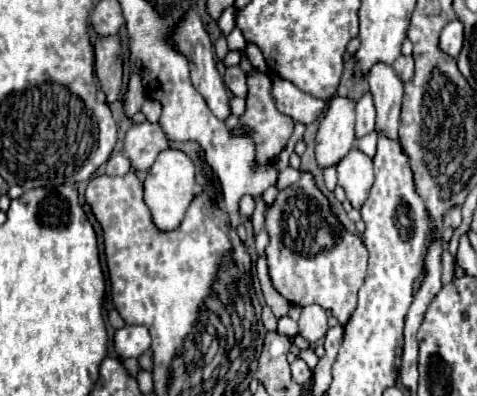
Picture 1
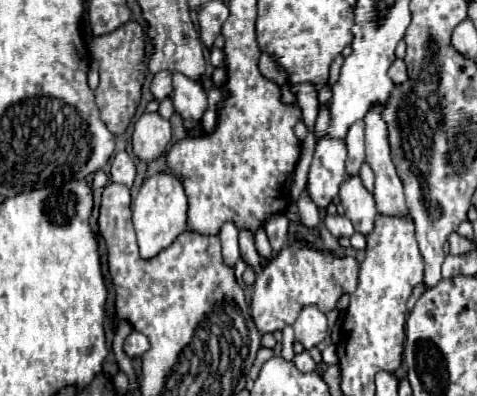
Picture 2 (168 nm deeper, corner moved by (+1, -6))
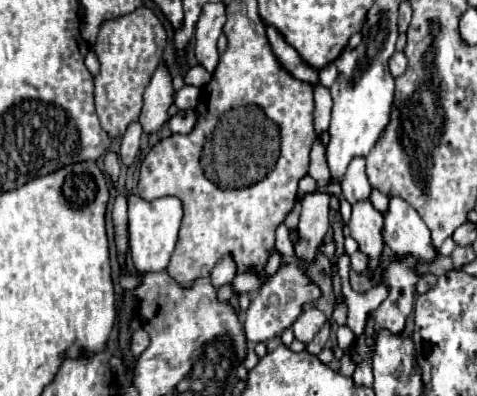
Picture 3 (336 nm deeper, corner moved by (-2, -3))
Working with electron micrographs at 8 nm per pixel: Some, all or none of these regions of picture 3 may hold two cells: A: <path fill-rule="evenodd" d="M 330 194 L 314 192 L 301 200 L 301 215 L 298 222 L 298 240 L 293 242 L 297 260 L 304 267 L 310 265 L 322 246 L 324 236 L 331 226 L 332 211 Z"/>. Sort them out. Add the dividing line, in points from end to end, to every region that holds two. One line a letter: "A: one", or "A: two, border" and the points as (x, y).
A: one

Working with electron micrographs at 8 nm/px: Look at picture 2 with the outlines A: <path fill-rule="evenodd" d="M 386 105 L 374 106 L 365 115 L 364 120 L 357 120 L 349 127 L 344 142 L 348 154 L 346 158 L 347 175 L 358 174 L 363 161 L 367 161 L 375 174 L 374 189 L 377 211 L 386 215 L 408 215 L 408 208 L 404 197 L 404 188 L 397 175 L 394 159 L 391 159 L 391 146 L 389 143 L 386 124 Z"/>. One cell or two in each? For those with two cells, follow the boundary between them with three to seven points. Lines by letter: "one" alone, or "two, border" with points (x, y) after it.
A: two, border (363, 120), (364, 140), (366, 160)

